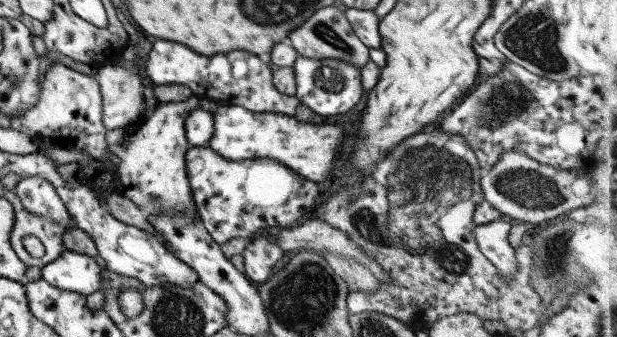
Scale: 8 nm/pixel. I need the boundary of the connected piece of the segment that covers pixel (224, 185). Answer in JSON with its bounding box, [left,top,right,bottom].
[184,146,318,246]

